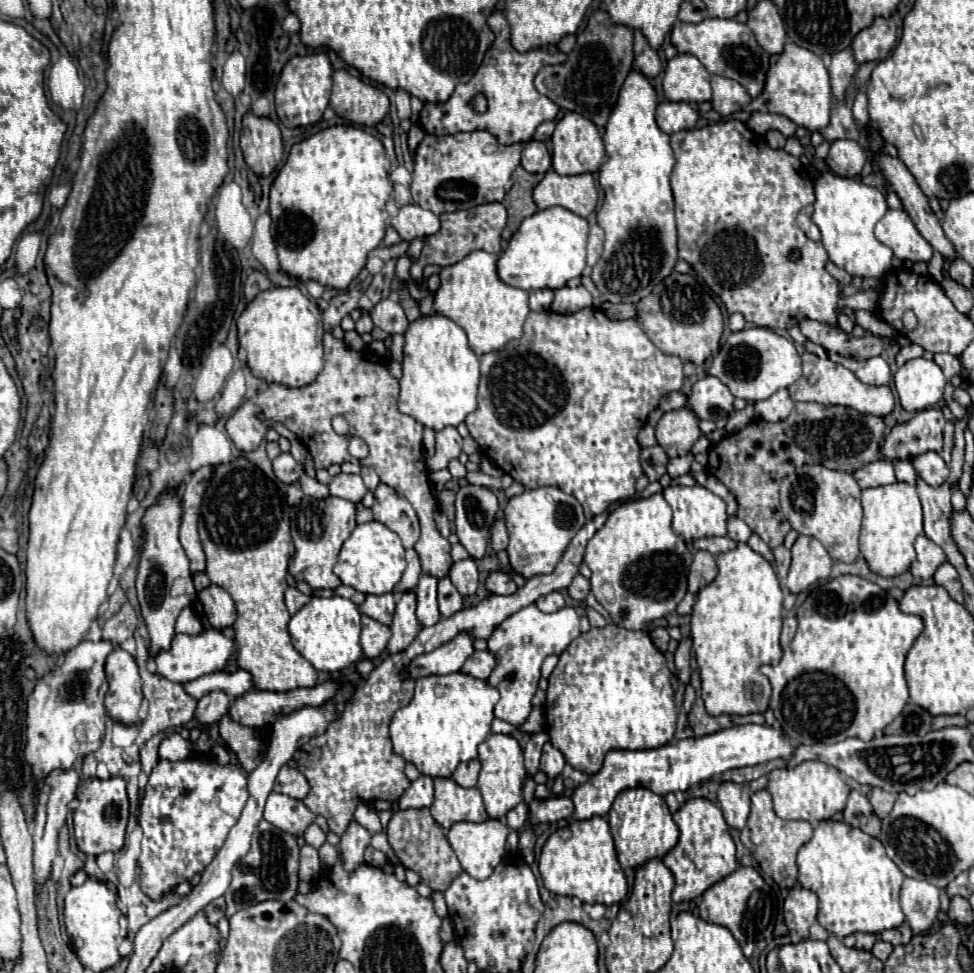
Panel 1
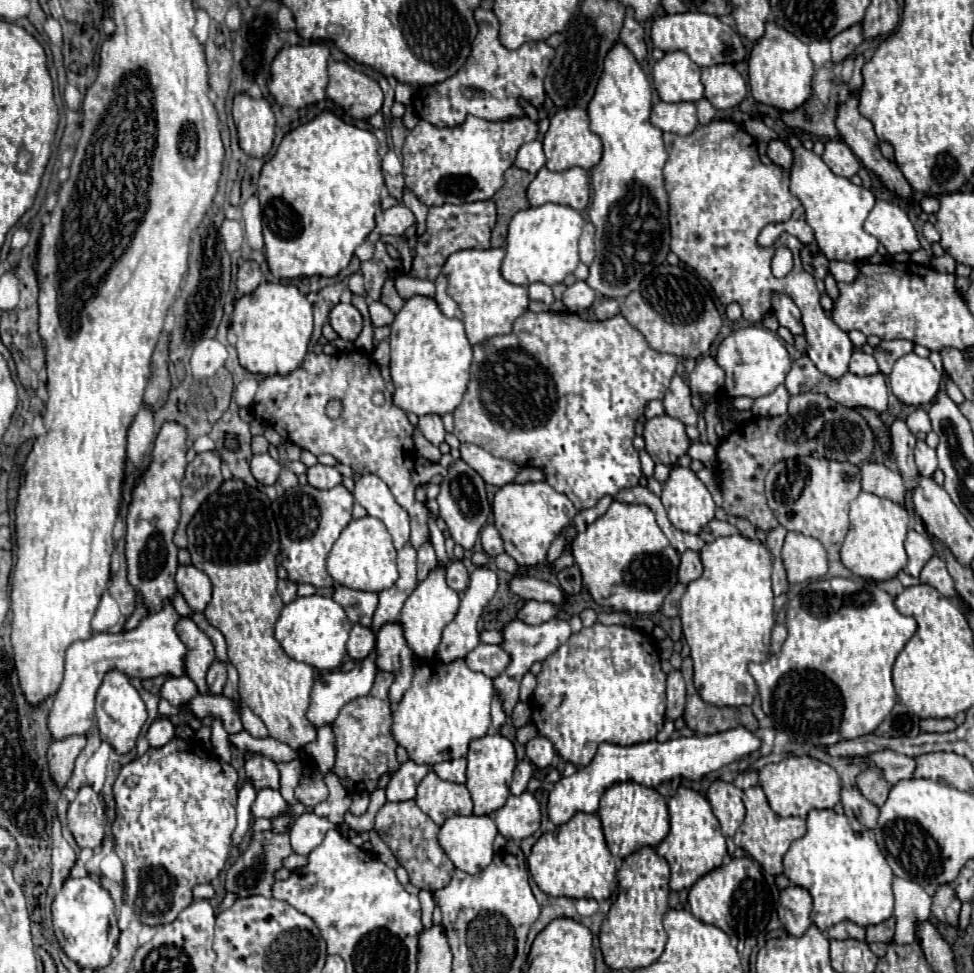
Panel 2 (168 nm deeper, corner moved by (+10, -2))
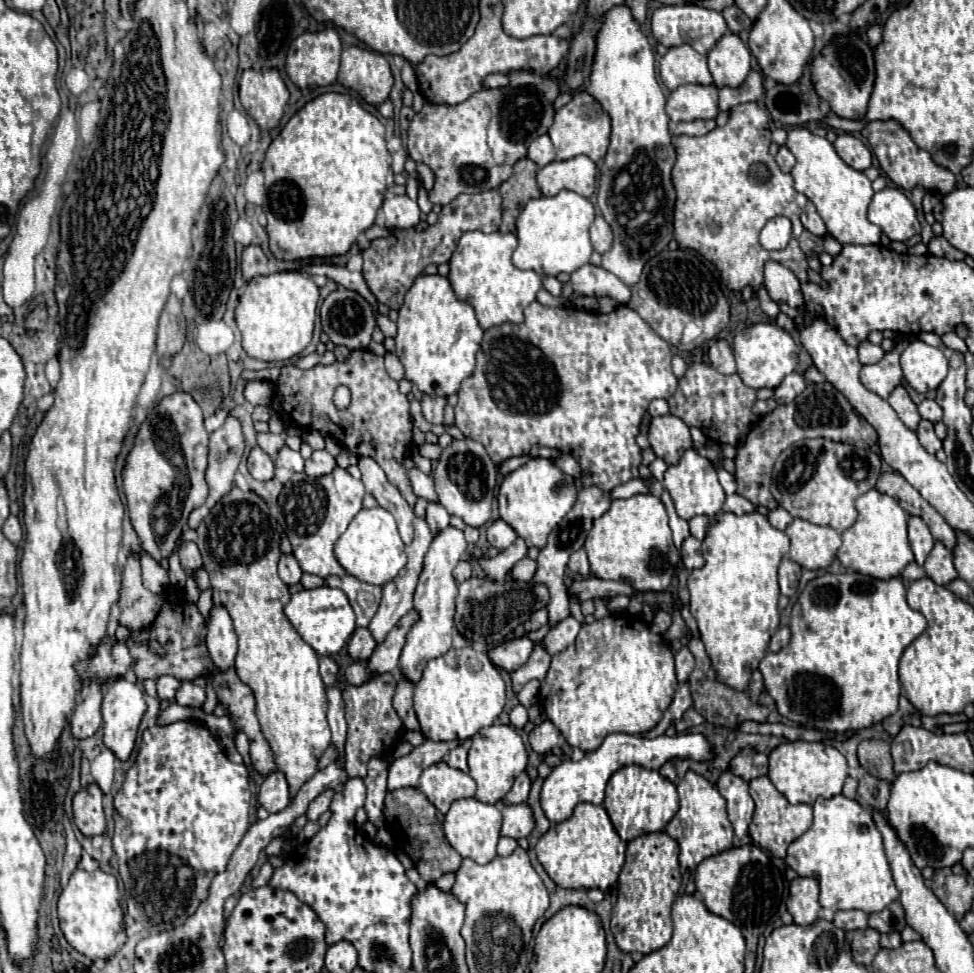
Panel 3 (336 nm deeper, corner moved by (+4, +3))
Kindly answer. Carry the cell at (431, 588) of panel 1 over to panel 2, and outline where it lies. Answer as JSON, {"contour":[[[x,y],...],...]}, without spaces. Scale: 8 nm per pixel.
{"contour":[[[423,544],[419,550],[417,550],[417,580],[423,582],[429,574],[429,570],[433,570],[437,566],[437,560],[435,560],[435,552],[433,552],[433,546],[431,544]]]}

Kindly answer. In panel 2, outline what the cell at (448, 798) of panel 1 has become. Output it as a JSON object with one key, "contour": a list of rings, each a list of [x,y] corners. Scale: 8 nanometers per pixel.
{"contour":[[[433,770],[421,780],[417,788],[417,806],[441,826],[451,816],[471,816],[473,802],[465,784],[441,780]]]}

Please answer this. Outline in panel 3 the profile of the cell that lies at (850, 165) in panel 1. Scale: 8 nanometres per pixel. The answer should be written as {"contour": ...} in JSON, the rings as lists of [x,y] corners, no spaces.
{"contour":[[[841,133],[835,141],[835,149],[839,153],[839,157],[851,165],[857,171],[865,171],[867,167],[871,167],[871,151],[867,149],[867,145],[849,133]]]}

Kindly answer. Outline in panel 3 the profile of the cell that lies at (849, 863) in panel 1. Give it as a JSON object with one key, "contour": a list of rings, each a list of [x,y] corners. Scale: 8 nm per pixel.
{"contour":[[[835,795],[831,799],[819,797],[812,808],[813,823],[807,833],[789,845],[785,863],[795,869],[799,877],[815,877],[819,881],[819,901],[827,909],[861,909],[865,913],[883,911],[899,897],[899,891],[893,883],[883,839],[873,823],[871,809],[845,795]]]}

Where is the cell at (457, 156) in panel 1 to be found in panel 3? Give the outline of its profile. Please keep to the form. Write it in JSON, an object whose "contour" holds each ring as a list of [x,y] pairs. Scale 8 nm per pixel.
{"contour":[[[527,69],[507,73],[509,83],[497,89],[481,89],[459,105],[431,105],[425,103],[409,125],[409,157],[423,161],[435,171],[435,187],[429,193],[431,203],[447,205],[461,193],[481,193],[497,189],[513,173],[513,165],[527,155],[527,145],[549,131],[555,109],[553,103],[559,95],[559,79],[553,75],[539,75]]]}

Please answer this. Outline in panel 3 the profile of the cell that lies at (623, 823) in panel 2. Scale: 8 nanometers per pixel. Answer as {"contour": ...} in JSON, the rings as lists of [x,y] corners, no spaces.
{"contour":[[[625,765],[623,769],[615,771],[605,789],[603,807],[607,809],[613,827],[617,829],[623,841],[631,841],[645,833],[663,831],[665,825],[673,819],[679,809],[677,789],[675,785],[663,777],[659,771],[645,769],[641,765]]]}

